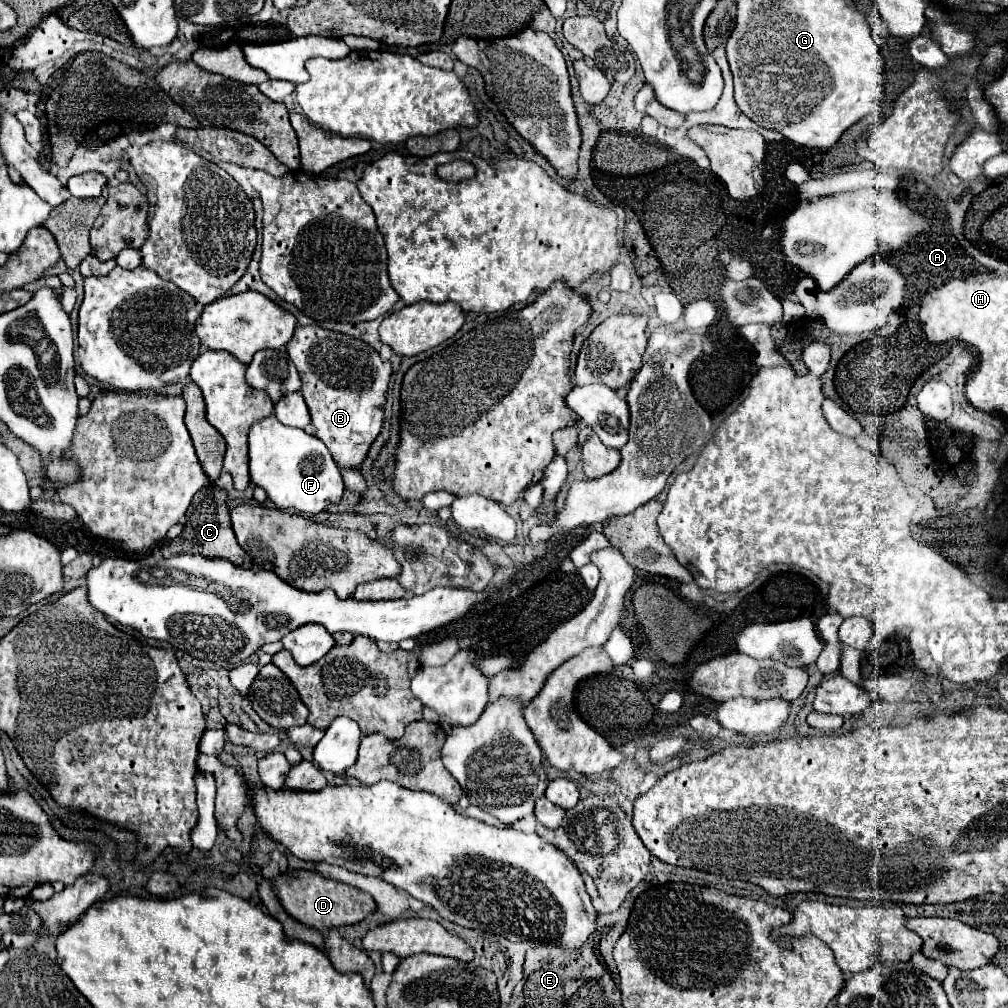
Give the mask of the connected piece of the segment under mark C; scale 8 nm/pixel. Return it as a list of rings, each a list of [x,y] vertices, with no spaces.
[[[213,482],[205,488],[201,488],[195,496],[193,502],[187,510],[187,524],[181,532],[179,538],[169,540],[167,548],[161,550],[165,558],[175,556],[175,554],[203,554],[203,556],[219,556],[219,558],[227,558],[231,560],[235,566],[243,566],[243,568],[251,568],[251,558],[247,556],[247,552],[243,552],[243,548],[237,544],[231,522],[229,522],[229,506],[227,506],[227,492],[213,486]]]

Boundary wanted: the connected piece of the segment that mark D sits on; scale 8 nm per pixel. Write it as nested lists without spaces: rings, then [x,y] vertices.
[[[297,870],[291,874],[279,874],[273,878],[273,888],[277,898],[281,900],[283,908],[299,922],[305,926],[325,930],[325,928],[339,928],[347,924],[361,922],[367,914],[377,910],[377,902],[373,900],[371,894],[349,886],[345,882],[325,878],[319,872],[307,872],[307,870]]]

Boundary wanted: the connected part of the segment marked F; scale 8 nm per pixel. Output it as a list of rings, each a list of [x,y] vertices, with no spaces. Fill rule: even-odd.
[[[273,414],[249,428],[249,474],[251,482],[263,488],[269,500],[285,510],[295,508],[305,514],[317,514],[343,496],[343,478],[327,446],[305,430],[281,424]]]

